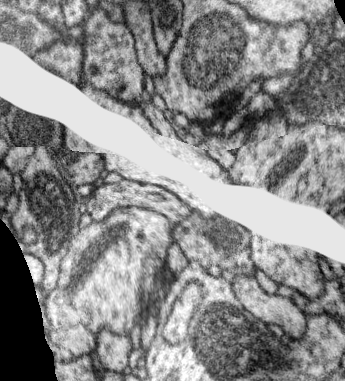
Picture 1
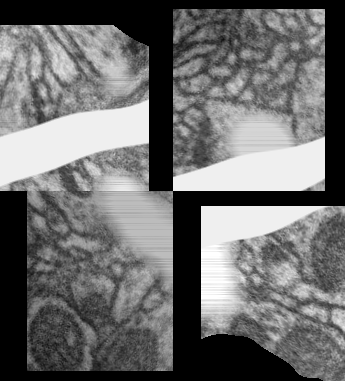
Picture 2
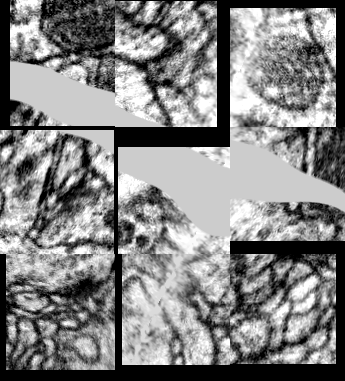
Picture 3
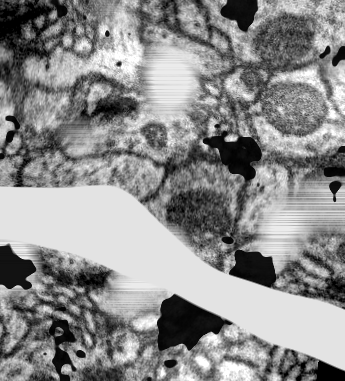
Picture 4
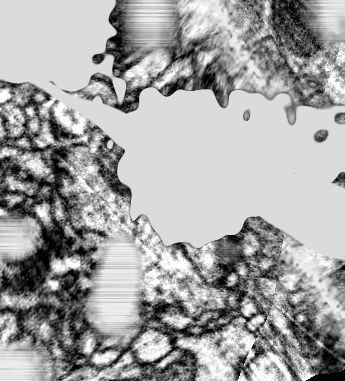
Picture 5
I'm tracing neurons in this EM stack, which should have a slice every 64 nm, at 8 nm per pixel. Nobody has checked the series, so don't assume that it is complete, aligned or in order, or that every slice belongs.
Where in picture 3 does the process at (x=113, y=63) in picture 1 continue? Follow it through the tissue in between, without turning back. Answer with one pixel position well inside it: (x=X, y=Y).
(x=179, y=66)

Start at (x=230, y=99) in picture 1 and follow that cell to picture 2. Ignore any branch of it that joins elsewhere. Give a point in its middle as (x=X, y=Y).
(x=47, y=337)

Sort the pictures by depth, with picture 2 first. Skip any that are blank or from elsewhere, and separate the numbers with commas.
2, 5, 4, 3, 1

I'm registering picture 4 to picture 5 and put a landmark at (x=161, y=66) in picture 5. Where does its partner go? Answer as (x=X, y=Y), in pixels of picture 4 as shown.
(x=267, y=171)

